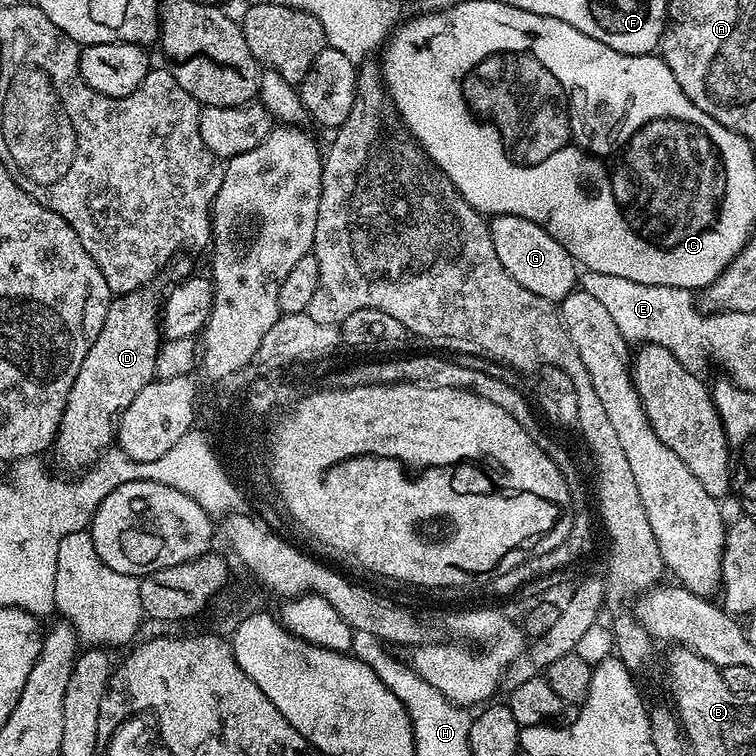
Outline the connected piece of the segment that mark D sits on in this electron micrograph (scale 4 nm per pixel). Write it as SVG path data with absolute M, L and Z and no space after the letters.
M144 290L127 292L124 296L113 299L112 305L106 310L106 322L102 330L91 337L86 358L82 358L82 366L78 366L78 378L74 378L74 386L70 386L60 429L56 432L54 441L54 452L70 468L87 469L100 455L113 447L120 415L124 413L126 406L130 406L130 402L134 402L138 390L151 384L156 376L155 360L162 343L162 320L158 315L158 300L146 293Z

